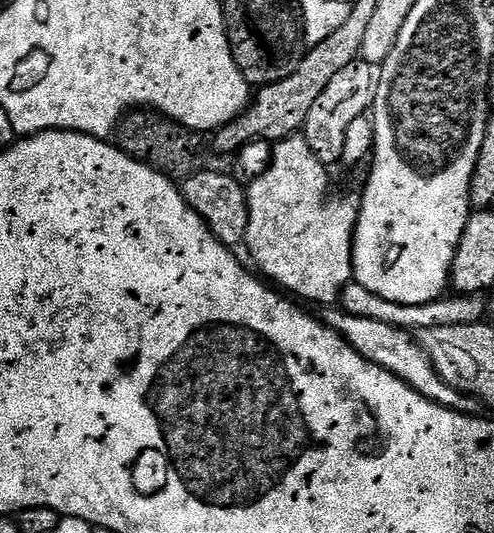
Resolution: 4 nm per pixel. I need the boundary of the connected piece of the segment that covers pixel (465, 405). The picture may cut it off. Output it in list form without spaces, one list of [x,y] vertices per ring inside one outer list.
[[[326,309],[323,310],[326,312],[321,312],[322,322],[328,324],[336,333],[343,335],[350,345],[355,347],[368,361],[388,369],[388,373],[400,377],[408,386],[431,399],[433,403],[451,407],[453,411],[469,412],[471,410],[471,396],[461,395],[456,389],[452,389],[452,385],[443,381],[440,373],[436,373],[432,361],[423,351],[421,342],[416,341],[415,336],[409,330],[384,324],[383,321],[369,320],[368,317],[352,316],[343,309],[330,310],[334,309]]]

